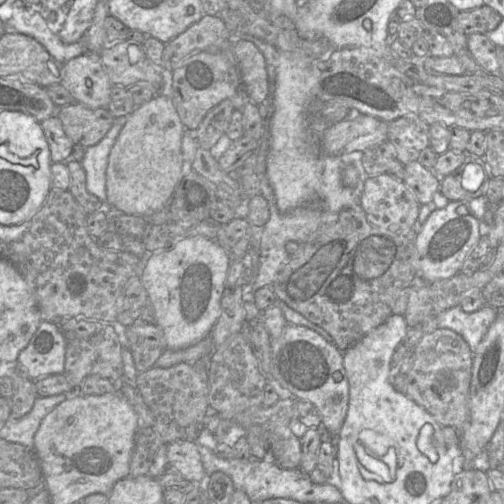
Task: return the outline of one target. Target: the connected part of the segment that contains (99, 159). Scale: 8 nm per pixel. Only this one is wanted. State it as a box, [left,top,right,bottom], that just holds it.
[81,116,127,210]

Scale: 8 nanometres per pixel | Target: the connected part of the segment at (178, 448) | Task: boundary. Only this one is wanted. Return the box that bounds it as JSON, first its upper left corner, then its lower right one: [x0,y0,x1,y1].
[167,440,206,483]

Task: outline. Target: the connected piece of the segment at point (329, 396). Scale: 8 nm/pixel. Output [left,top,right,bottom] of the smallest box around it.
[271,323,349,436]

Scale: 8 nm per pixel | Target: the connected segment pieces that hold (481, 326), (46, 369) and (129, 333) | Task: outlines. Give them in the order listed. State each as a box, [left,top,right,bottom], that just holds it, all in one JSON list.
[[437,305,499,353],[17,321,65,380],[126,320,167,373]]

